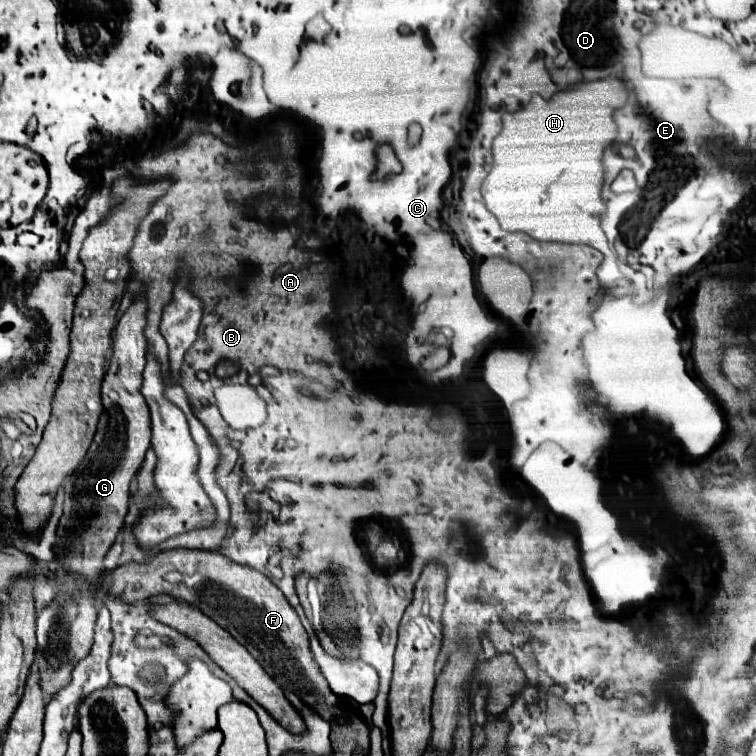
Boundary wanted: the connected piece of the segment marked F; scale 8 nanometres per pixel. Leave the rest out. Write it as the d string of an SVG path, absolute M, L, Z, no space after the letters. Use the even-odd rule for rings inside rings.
M188 548L164 550L154 554L146 564L128 562L106 574L112 578L108 596L124 598L124 602L148 600L152 596L168 594L176 600L198 606L206 616L218 622L242 646L248 648L256 662L272 676L272 680L284 690L288 700L298 710L308 708L330 724L344 724L350 718L350 708L346 706L344 698L334 694L322 676L320 666L310 652L308 632L304 630L298 614L268 576L252 570L250 566L236 564L218 552ZM172 572L178 572L182 580L170 582L168 574Z

